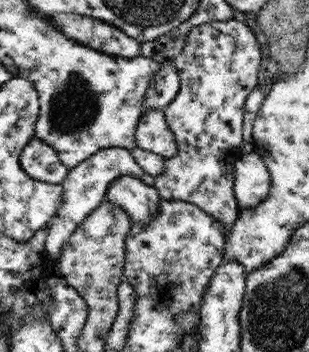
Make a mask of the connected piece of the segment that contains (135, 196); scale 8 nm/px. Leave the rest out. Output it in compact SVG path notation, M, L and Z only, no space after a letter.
M123 174L108 185L104 201L125 210L132 224L137 224L137 221L151 221L159 213L159 199L160 193L154 185L147 185L131 174Z

